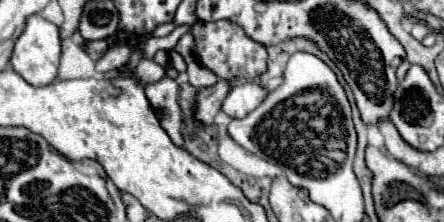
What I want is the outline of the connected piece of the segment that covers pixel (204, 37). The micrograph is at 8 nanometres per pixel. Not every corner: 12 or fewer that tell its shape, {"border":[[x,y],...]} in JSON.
{"border":[[225,19],[195,21],[197,61],[223,81],[267,71],[267,49]]}

